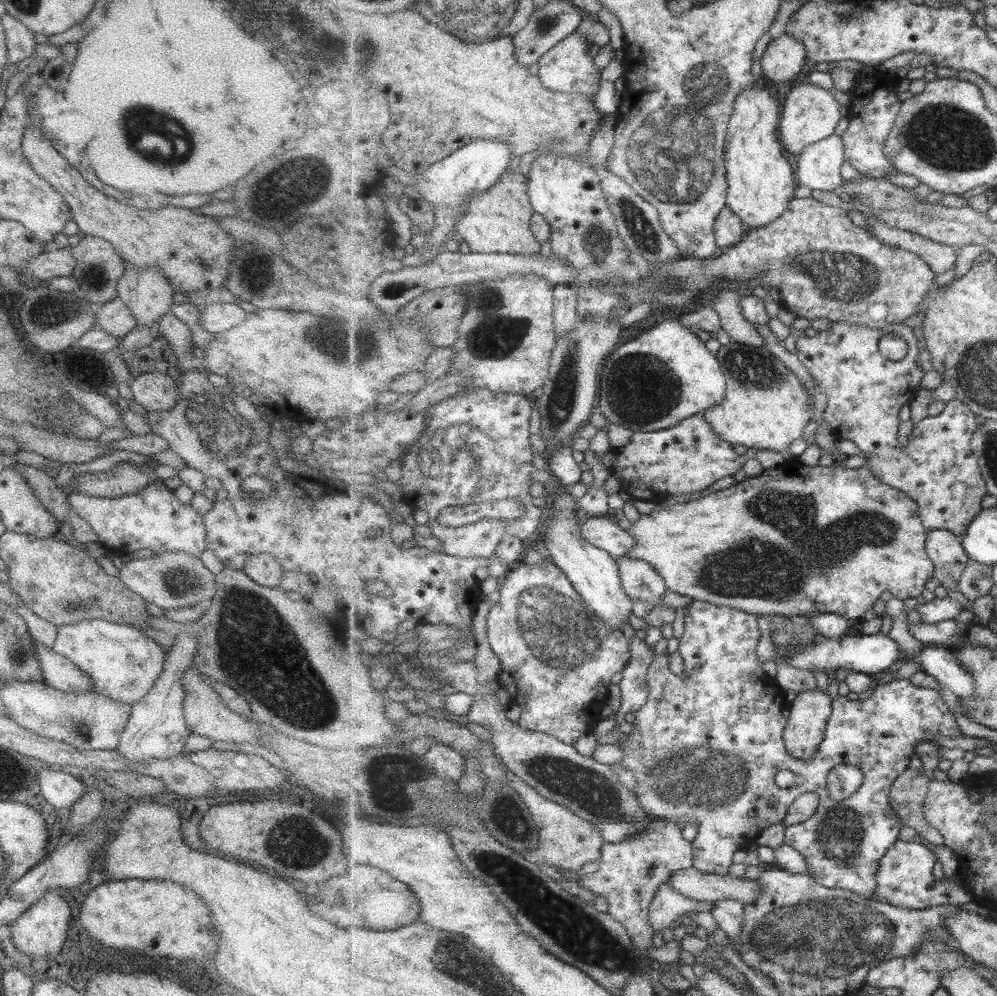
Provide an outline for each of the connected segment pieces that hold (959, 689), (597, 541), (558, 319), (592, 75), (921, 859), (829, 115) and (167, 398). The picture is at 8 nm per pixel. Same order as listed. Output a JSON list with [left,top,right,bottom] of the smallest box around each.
[[922,646,976,698],[579,516,637,561],[554,284,578,336],[538,31,602,98],[878,839,975,909],[780,83,841,155],[128,371,179,413]]

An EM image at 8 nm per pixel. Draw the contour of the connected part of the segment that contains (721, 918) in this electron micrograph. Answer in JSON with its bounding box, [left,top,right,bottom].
[711,899,746,942]

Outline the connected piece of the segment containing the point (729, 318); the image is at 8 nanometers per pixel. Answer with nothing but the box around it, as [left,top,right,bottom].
[711,289,766,348]

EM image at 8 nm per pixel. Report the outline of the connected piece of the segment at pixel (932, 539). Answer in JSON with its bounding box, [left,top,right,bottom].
[927,530,971,589]

